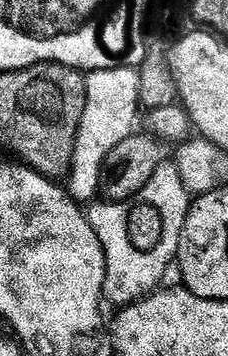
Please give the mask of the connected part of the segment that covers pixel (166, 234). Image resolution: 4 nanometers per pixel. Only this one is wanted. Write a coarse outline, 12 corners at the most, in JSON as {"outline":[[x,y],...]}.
{"outline":[[176,163],[88,209],[104,299],[144,300],[174,267],[191,191]]}

